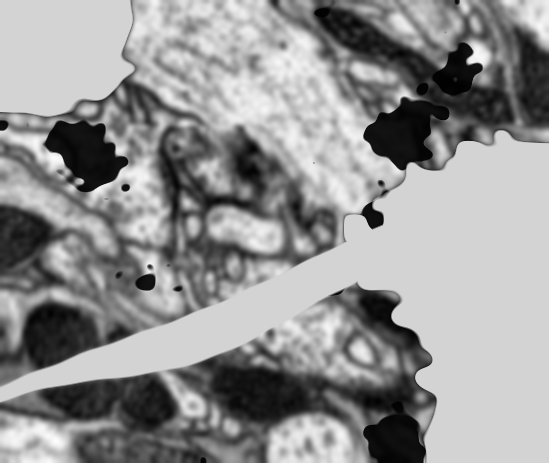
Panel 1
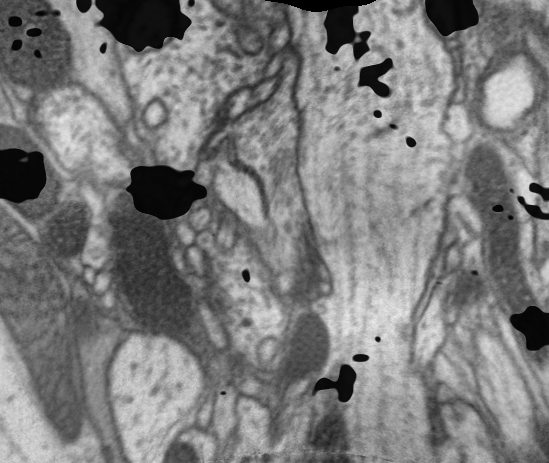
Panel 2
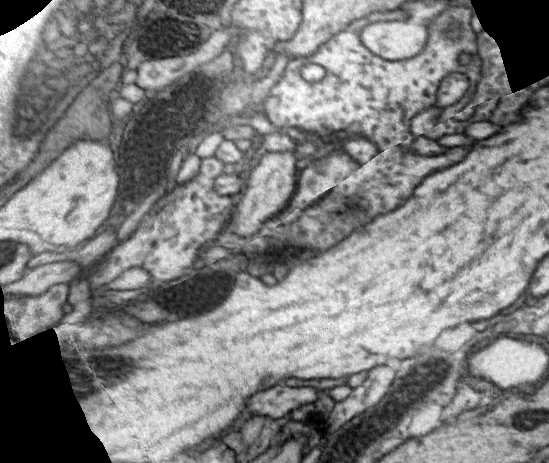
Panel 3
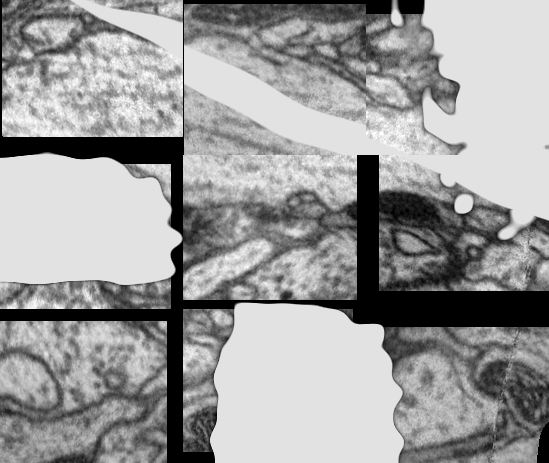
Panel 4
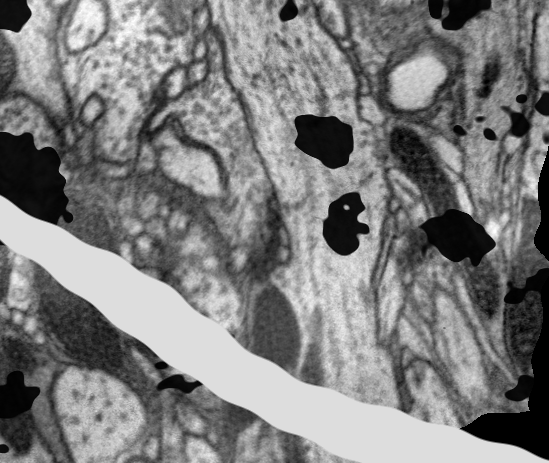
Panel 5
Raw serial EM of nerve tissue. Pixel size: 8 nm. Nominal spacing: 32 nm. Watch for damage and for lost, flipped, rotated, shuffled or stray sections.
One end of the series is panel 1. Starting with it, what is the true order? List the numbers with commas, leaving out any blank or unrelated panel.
1, 4, 3, 2, 5

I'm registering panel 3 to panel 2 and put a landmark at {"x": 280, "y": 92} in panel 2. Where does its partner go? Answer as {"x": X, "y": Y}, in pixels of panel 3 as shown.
{"x": 425, "y": 161}

